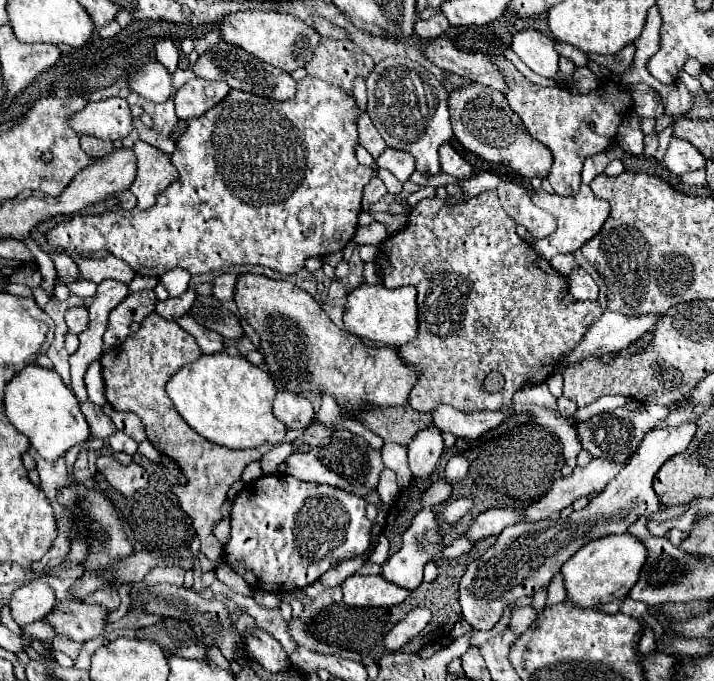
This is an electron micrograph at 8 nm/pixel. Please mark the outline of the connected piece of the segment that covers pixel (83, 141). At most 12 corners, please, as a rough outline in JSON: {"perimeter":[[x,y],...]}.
{"perimeter":[[80,137],[80,147],[90,157],[112,153],[112,141]]}

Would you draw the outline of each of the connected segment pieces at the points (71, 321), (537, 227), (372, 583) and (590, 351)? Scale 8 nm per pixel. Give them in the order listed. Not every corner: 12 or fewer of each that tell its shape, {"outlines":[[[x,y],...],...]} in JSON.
{"outlines":[[[88,309],[66,311],[68,331],[80,335],[88,327]],[[502,183],[498,195],[510,219],[534,239],[556,229],[522,187]],[[352,575],[342,583],[352,607],[390,607],[410,591],[382,575]],[[610,309],[560,363],[618,353],[654,331],[662,313],[628,317]]]}

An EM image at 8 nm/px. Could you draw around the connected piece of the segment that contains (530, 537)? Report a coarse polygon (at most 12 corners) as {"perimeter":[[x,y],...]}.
{"perimeter":[[696,423],[644,435],[568,519],[520,523],[460,579],[464,619],[490,631],[588,541],[662,509],[658,467]]}

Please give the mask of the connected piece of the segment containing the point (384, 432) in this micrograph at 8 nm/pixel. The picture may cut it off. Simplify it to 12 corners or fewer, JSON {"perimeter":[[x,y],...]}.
{"perimeter":[[410,405],[356,415],[384,443],[406,445],[434,427]]}

